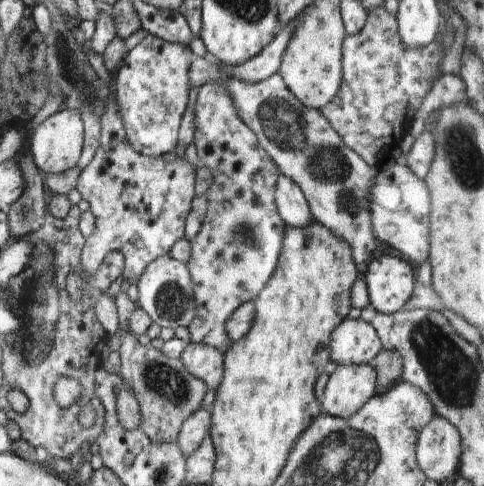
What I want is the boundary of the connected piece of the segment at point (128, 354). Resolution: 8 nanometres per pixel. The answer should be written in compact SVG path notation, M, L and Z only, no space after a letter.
M126 292L116 294L116 308L120 320L119 332L122 346L118 348L121 359L119 376L122 376L124 388L132 389L138 404L142 423L139 426L152 442L177 442L183 423L196 410L201 408L202 401L207 393L207 387L202 380L195 378L186 370L181 358L170 359L164 356L161 350L151 345L142 346L138 337L130 332L130 318L136 310L134 302Z

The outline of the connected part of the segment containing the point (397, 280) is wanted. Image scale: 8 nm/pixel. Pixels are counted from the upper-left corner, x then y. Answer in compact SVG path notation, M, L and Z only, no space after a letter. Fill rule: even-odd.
M384 254L369 263L363 276L371 306L378 313L402 311L402 306L413 296L416 272L400 258Z

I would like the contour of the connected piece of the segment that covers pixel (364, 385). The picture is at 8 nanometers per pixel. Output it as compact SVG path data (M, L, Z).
M338 364L325 386L321 401L323 412L334 418L351 418L379 393L377 379L369 364Z

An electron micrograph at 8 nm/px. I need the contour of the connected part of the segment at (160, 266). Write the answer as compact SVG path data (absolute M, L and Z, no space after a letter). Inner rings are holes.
M169 255L154 260L144 270L138 282L138 306L150 316L152 323L162 328L188 328L196 316L196 300L194 300L194 284L186 264L171 258Z

